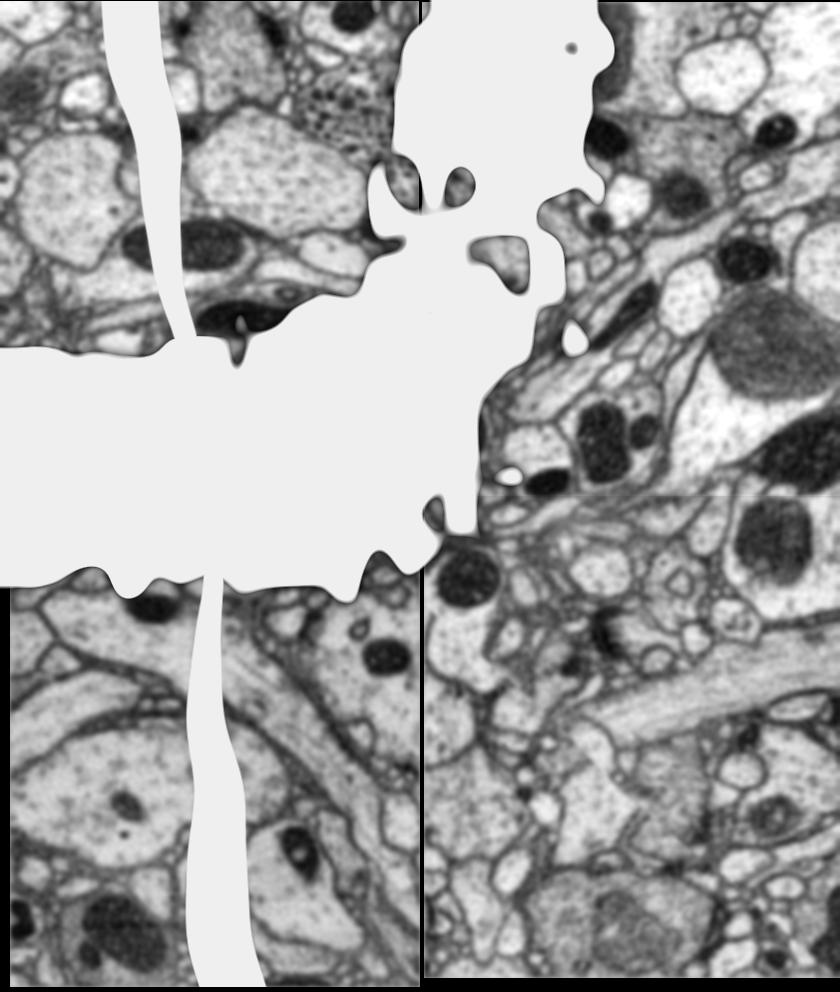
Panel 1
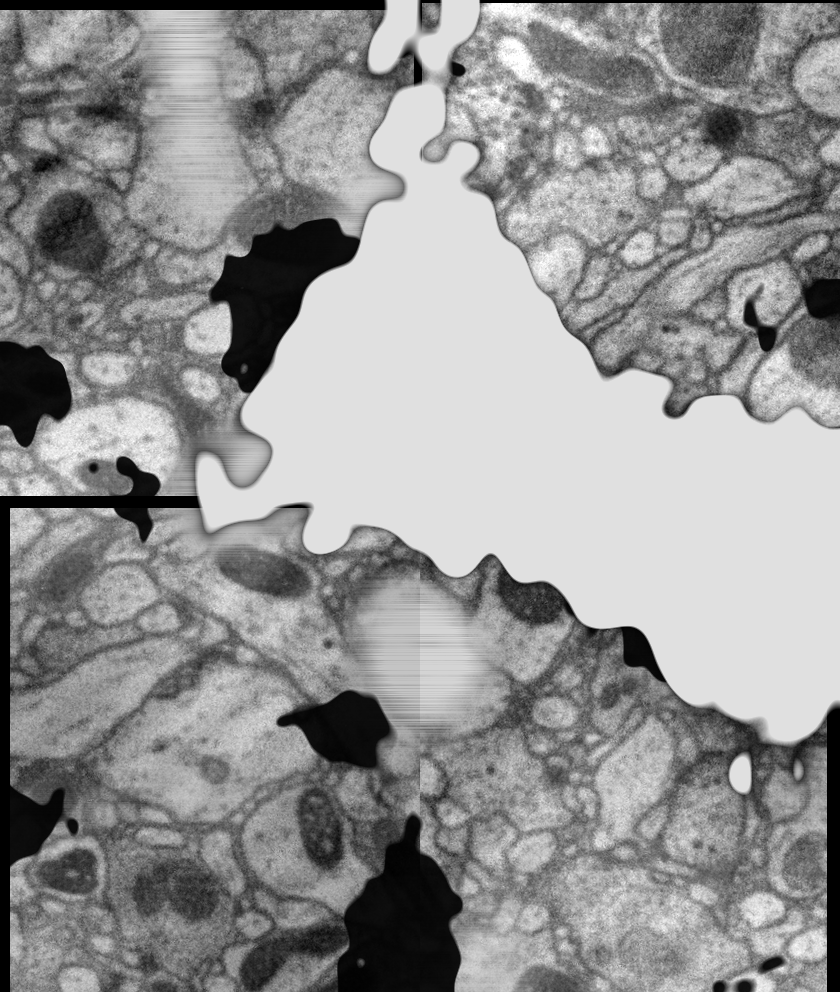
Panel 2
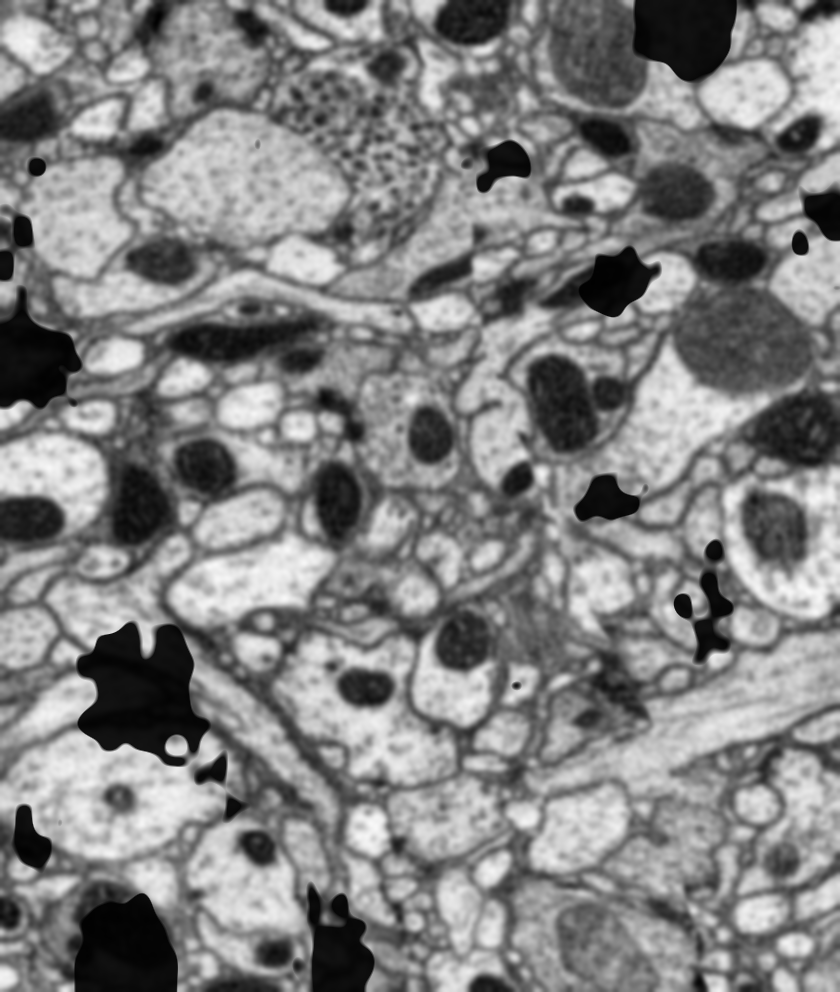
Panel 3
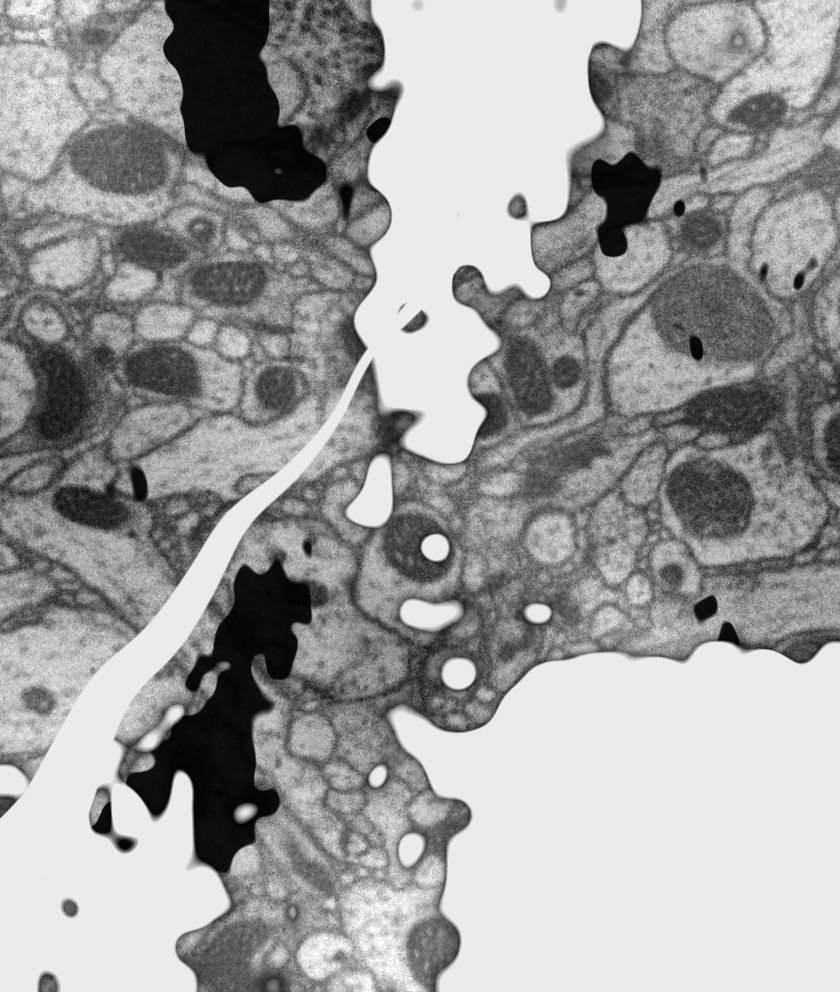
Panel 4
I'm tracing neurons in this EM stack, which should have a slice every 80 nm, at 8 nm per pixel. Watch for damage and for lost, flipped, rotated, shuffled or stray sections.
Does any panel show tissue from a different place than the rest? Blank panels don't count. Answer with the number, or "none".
none

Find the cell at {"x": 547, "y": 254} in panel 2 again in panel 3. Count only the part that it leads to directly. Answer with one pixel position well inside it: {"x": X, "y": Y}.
{"x": 450, "y": 312}

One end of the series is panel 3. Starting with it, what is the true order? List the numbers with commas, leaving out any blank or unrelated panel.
3, 1, 4, 2

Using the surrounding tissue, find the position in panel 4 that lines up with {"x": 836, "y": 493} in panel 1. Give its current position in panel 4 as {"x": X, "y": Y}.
{"x": 770, "y": 441}

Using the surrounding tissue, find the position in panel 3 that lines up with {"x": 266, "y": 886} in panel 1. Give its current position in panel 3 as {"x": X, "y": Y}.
{"x": 217, "y": 884}

